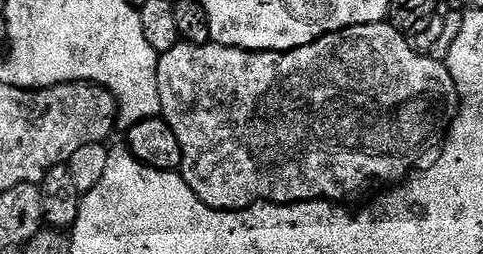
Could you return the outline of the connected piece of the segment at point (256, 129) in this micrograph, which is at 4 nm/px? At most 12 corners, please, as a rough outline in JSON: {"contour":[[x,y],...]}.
{"contour":[[380,21],[180,43],[164,120],[212,209],[401,183],[459,112]]}

